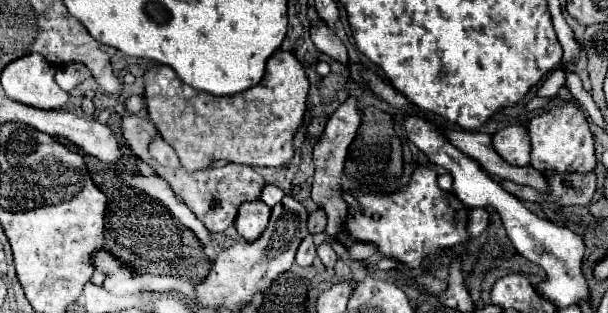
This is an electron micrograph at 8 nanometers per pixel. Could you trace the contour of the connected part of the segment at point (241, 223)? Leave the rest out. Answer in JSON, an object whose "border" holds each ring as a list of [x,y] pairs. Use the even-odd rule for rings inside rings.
{"border":[[[260,199],[246,201],[246,205],[242,205],[242,209],[238,211],[236,229],[246,241],[256,241],[266,229],[268,219],[270,219],[270,207],[264,201]]]}

